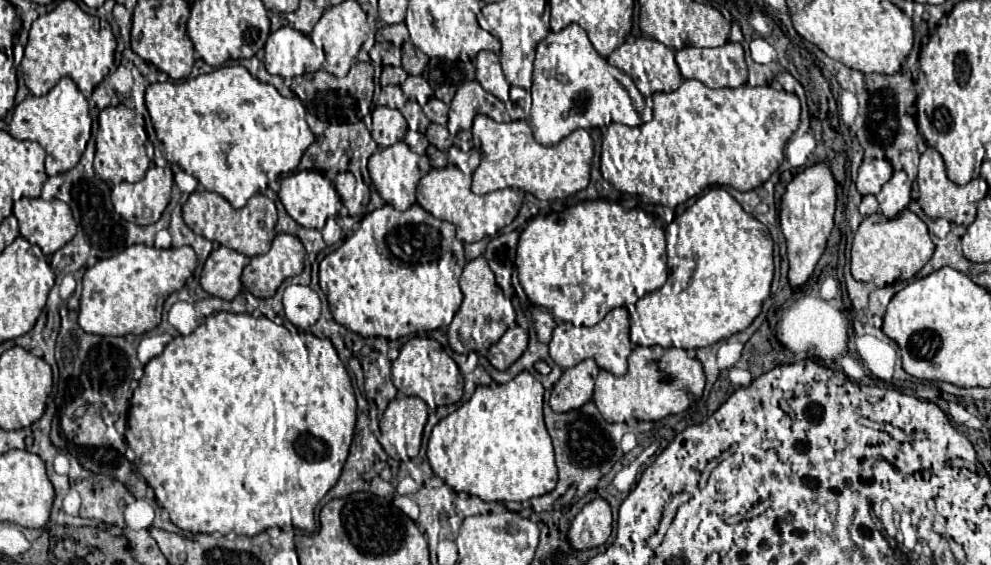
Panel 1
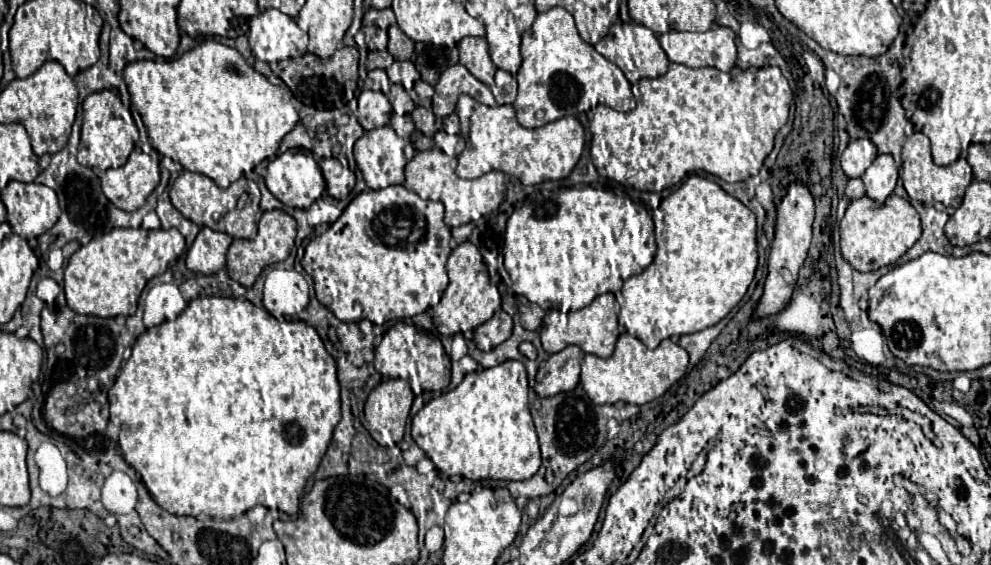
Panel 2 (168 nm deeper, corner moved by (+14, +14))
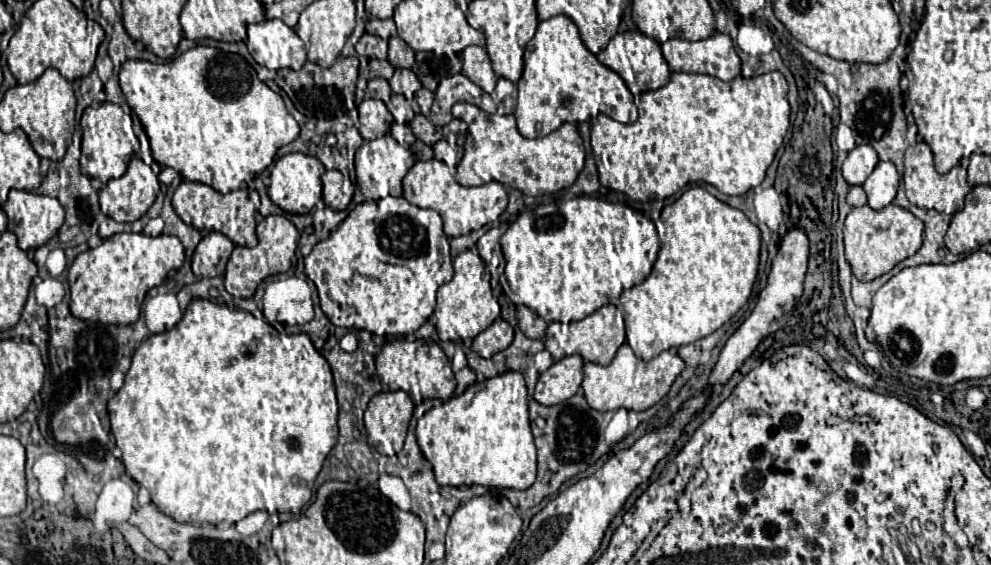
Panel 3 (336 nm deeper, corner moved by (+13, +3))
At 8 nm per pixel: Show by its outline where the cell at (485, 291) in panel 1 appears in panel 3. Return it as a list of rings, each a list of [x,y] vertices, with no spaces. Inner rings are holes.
[[[467,250],[453,260],[453,278],[437,290],[437,308],[433,314],[435,328],[441,340],[471,340],[483,332],[501,313],[500,305],[492,294],[491,274],[475,250]]]

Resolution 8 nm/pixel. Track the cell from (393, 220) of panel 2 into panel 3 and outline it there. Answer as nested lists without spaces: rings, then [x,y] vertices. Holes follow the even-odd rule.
[[[403,196],[367,200],[357,204],[327,240],[313,246],[309,256],[305,256],[305,274],[315,282],[321,310],[335,326],[367,330],[381,336],[409,336],[433,314],[437,288],[453,278],[449,238],[443,234],[441,216],[435,210],[413,206]]]

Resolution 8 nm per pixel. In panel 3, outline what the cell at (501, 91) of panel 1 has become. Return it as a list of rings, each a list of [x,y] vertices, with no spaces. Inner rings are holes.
[[[467,46],[463,50],[463,70],[461,72],[465,72],[465,76],[469,76],[469,80],[473,80],[473,84],[483,88],[487,94],[493,94],[497,76],[491,68],[491,60],[485,48]]]

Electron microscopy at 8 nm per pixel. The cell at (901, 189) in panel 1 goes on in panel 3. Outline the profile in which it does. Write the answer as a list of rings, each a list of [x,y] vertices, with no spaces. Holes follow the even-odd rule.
[[[879,162],[863,184],[869,206],[873,210],[881,210],[889,206],[897,194],[897,186],[899,186],[899,174],[895,170],[895,164]]]

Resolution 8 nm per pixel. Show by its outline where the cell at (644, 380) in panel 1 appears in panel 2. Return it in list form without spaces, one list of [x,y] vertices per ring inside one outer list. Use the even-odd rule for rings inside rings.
[[[622,333],[616,343],[612,357],[602,359],[596,355],[586,355],[580,373],[580,385],[596,405],[614,405],[618,401],[644,405],[652,399],[662,397],[676,381],[680,381],[688,367],[688,353],[672,339],[664,339],[656,349],[648,349],[640,339]]]

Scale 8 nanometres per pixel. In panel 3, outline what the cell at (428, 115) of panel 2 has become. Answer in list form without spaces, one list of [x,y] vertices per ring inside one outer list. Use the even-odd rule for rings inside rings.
[[[417,114],[411,120],[411,130],[416,138],[423,140],[425,144],[431,144],[433,146],[437,142],[437,128],[423,114]]]

